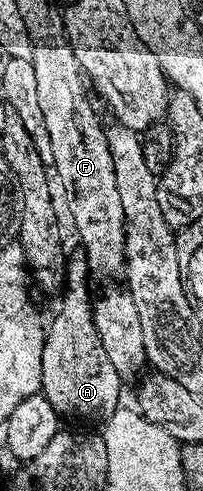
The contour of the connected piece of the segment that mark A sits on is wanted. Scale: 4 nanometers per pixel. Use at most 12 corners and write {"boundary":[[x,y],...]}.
{"boundary":[[84,255],[65,265],[41,392],[58,417],[104,422],[123,381],[93,321]]}

